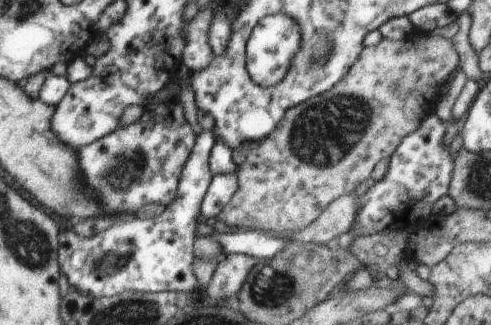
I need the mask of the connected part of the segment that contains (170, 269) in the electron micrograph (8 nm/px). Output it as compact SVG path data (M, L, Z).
M201 131L180 177L178 198L158 216L145 219L115 221L115 225L99 235L79 237L73 229L61 231L61 243L58 259L62 274L77 287L81 293L97 298L113 298L125 292L180 292L197 293L203 296L203 289L197 283L193 273L195 246L197 241L197 215L202 213L201 204L208 194L214 175L210 168L210 155L216 144L214 131Z

